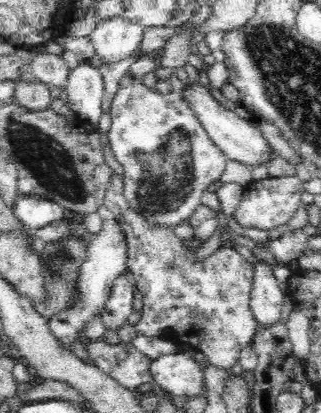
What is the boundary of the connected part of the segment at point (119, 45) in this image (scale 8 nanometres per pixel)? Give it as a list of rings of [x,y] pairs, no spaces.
[[[115,16],[98,20],[95,29],[87,37],[95,54],[105,64],[115,64],[139,48],[143,35],[144,30],[140,24]]]

